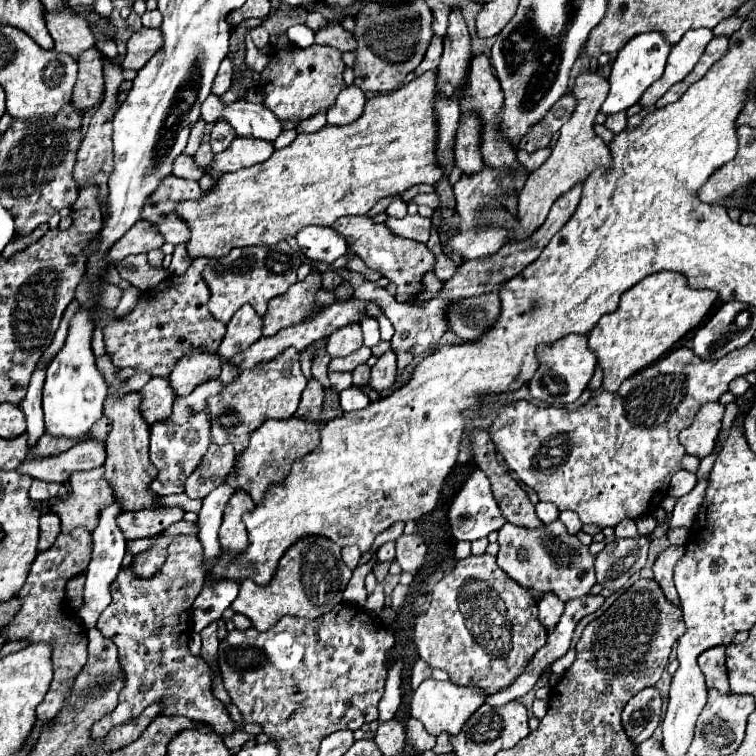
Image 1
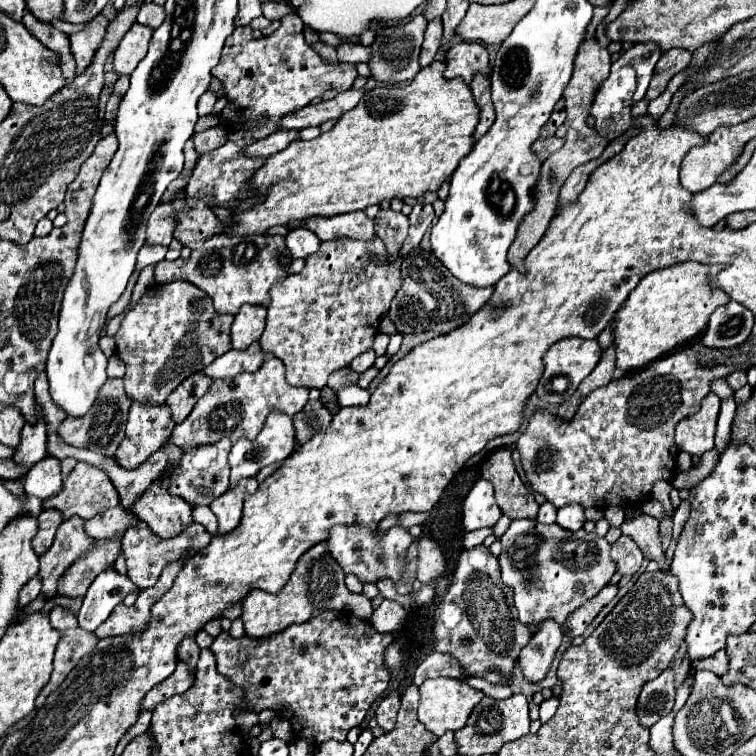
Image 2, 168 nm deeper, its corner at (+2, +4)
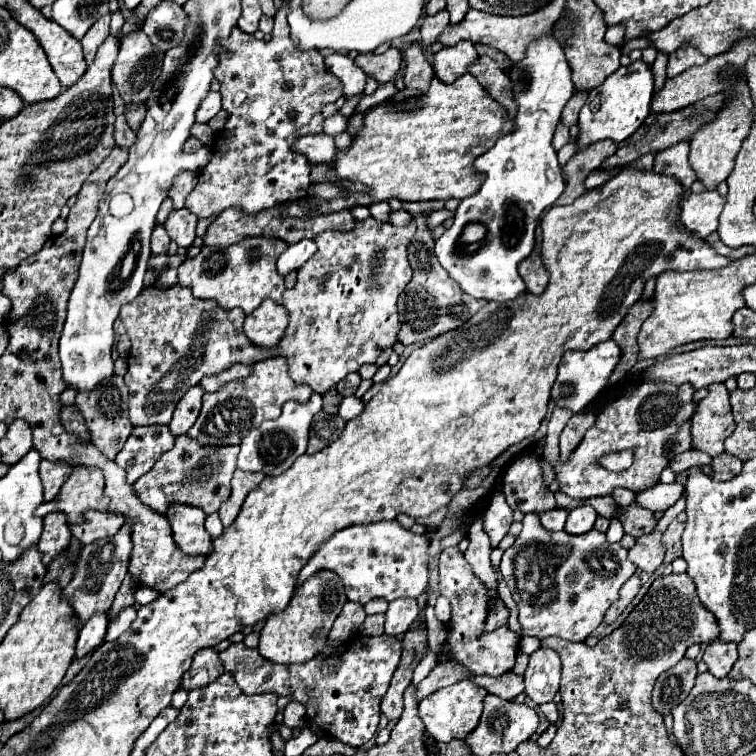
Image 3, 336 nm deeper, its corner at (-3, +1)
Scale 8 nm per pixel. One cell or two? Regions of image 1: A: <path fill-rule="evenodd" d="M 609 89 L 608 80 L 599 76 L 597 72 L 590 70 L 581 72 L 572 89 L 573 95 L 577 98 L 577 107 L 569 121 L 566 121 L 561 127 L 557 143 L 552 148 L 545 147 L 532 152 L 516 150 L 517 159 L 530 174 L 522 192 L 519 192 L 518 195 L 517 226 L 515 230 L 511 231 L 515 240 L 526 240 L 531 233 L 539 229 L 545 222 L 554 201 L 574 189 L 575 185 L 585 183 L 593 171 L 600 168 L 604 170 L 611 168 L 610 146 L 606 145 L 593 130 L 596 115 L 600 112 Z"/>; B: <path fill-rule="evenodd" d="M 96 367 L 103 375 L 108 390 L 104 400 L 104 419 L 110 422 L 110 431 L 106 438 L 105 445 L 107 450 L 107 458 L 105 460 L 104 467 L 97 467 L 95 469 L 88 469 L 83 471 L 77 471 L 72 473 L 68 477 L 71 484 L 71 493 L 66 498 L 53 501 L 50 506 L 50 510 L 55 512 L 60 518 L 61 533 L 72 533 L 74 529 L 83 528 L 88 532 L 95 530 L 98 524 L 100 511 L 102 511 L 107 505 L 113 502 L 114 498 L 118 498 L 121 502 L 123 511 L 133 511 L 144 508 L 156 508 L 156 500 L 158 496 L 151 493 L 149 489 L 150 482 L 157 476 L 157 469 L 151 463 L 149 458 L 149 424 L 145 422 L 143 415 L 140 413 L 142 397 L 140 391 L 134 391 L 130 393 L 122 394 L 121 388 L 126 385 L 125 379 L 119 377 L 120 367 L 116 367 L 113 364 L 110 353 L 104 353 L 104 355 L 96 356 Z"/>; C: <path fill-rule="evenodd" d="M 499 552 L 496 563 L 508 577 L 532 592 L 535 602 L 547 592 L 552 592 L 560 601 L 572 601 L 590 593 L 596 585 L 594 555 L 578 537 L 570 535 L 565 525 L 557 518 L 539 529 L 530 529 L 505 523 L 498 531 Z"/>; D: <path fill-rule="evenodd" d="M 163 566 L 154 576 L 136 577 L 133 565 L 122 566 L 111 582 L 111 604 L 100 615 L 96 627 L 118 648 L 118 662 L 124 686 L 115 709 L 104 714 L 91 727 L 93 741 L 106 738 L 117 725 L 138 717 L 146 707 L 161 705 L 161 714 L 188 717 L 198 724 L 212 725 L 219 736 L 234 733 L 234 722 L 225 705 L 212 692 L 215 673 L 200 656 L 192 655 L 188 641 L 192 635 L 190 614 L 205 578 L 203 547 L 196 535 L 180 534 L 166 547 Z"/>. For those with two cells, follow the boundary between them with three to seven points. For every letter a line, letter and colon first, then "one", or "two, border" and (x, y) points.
A: two, border (552, 148), (546, 161), (530, 173)
B: two, border (104, 467), (103, 475), (112, 489), (114, 497)
C: one
D: one

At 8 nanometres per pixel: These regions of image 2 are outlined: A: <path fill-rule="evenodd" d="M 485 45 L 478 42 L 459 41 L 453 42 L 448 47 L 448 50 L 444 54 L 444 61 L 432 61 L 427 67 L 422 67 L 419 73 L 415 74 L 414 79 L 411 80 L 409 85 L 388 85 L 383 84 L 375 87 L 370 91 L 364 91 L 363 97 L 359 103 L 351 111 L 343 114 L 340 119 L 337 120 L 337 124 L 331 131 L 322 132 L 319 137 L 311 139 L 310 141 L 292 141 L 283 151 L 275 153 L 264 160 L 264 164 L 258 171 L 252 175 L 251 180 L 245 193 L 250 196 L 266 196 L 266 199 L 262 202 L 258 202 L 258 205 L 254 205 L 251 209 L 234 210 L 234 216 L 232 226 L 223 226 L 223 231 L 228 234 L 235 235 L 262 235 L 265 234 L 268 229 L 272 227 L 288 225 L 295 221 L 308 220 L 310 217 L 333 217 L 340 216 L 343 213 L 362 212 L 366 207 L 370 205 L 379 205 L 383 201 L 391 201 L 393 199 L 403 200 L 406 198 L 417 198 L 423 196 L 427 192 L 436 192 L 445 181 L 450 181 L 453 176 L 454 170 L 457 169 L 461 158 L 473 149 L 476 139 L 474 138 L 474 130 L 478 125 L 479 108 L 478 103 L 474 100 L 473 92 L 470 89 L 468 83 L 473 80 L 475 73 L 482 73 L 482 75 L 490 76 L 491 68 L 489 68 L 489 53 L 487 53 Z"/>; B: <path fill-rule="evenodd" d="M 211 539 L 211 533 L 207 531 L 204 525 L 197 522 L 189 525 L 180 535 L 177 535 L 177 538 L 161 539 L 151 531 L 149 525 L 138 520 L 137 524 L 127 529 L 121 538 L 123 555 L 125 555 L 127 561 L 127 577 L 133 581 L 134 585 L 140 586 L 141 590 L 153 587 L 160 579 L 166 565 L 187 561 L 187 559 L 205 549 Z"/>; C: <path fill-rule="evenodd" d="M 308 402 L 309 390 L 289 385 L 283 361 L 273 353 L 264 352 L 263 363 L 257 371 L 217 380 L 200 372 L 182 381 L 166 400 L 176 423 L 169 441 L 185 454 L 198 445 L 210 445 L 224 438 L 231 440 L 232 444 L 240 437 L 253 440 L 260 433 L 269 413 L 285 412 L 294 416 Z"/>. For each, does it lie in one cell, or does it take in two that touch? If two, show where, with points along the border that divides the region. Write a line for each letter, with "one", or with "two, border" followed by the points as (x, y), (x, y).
A: two, border (444, 61), (445, 67), (442, 74), (446, 78), (459, 76), (467, 84)
B: one
C: two, border (213, 380), (186, 417), (176, 424)

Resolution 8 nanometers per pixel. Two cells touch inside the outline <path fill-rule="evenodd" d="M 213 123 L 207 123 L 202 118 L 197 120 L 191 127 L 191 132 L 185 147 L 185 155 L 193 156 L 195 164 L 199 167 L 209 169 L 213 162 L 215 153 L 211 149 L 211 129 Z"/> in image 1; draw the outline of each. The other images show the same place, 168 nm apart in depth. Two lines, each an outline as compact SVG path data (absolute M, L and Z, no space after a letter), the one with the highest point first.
M202 118L197 120L191 127L191 132L189 138L187 140L187 146L185 147L184 153L185 155L194 156L199 149L199 145L203 141L203 135L205 135L205 126L207 122L205 122Z
M207 123L205 126L205 135L203 135L203 141L201 142L201 145L199 145L199 149L195 152L196 154L193 156L195 164L199 167L209 169L210 163L213 162L213 159L215 157L215 153L211 149L211 129L213 128L213 123Z

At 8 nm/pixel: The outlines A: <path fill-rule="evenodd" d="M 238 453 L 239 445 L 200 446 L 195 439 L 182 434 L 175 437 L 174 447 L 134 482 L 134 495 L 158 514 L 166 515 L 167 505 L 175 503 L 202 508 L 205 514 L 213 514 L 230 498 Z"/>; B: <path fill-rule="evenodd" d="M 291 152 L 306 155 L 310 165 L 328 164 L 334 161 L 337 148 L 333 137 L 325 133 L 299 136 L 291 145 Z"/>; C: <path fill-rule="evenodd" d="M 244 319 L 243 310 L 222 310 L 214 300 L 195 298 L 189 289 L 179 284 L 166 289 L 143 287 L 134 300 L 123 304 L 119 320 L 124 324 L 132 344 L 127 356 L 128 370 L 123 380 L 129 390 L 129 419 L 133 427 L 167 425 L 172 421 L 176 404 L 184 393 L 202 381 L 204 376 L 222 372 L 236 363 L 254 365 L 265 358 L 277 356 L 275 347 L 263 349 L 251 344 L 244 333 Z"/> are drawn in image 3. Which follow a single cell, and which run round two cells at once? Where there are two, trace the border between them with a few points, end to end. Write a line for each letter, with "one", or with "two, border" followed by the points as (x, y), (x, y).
A: one
B: one
C: one

